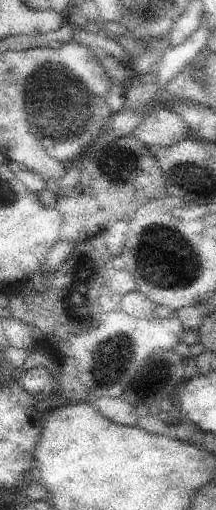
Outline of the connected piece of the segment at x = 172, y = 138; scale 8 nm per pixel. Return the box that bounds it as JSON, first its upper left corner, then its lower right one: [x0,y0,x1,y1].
[133,107,189,149]

